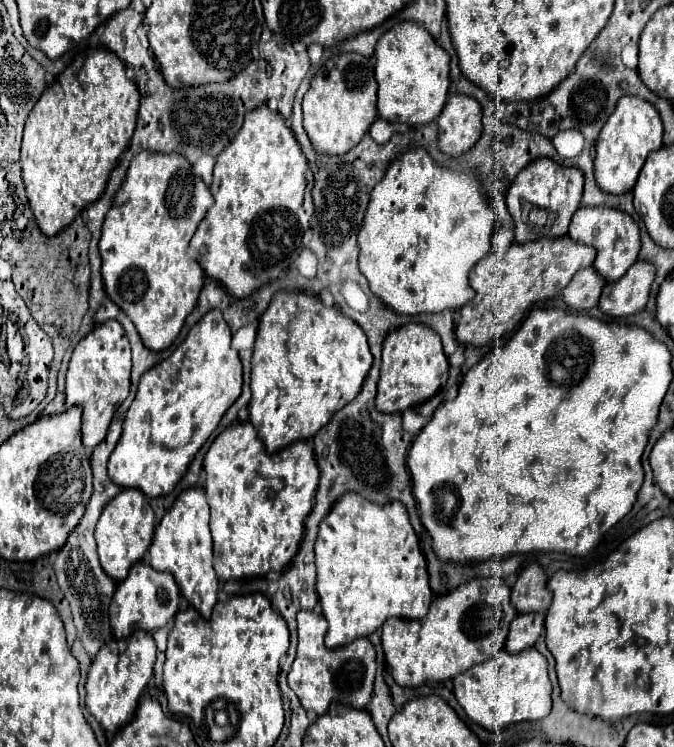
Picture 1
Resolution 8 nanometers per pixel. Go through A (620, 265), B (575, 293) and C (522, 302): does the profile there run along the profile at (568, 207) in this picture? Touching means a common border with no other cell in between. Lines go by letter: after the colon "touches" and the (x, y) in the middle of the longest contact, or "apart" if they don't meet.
A: touches (571, 219)
B: apart
C: touches (541, 238)

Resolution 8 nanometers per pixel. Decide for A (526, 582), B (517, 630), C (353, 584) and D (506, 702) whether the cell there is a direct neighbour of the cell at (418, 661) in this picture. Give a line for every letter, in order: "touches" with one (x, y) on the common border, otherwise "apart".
A: touches (510, 599)
B: touches (508, 630)
C: touches (410, 619)
D: touches (477, 663)

